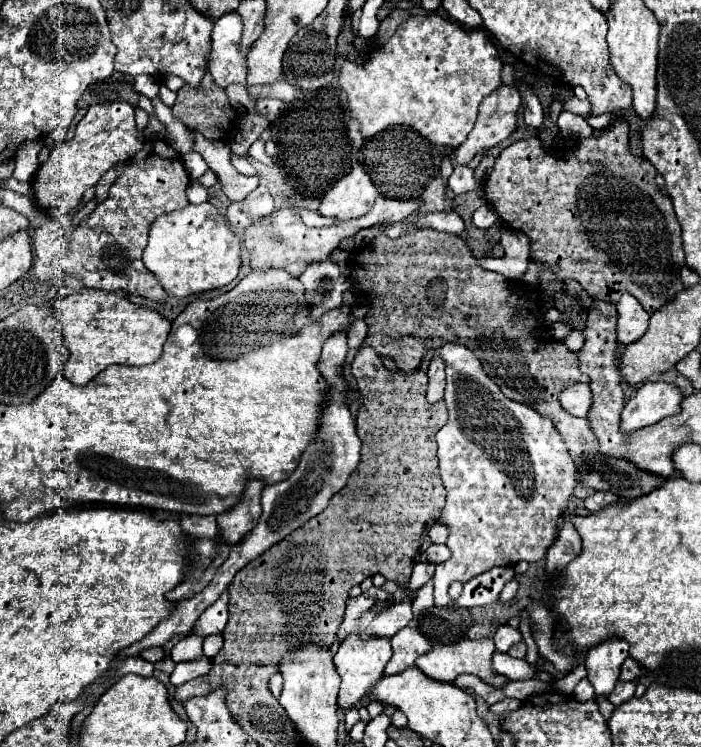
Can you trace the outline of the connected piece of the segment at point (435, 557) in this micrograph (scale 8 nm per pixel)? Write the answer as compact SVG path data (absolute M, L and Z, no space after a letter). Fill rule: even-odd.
M432 545L432 547L428 547L428 549L426 549L426 555L428 555L428 561L434 563L434 565L444 563L444 561L448 561L448 559L452 557L450 549L448 549L448 547L442 547L442 545Z

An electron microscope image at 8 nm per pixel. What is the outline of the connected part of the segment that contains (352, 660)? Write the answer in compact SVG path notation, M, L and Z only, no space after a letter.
M354 631L352 635L348 635L344 639L344 643L340 645L340 649L334 655L334 663L336 663L336 669L338 669L340 679L342 679L340 681L338 705L344 711L354 707L354 705L358 705L368 695L368 691L382 679L384 667L390 661L390 657L392 657L392 645L390 645L388 637L368 637L368 639L362 639L360 633Z

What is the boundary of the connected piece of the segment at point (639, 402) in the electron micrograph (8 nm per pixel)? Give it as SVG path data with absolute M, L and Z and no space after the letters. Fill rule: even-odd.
M646 381L636 395L626 403L622 411L622 433L638 431L646 425L654 425L664 417L680 413L680 401L684 393L666 381Z

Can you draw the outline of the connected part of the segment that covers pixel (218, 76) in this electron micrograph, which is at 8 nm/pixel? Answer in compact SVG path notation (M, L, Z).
M228 13L220 17L214 25L210 37L210 53L208 71L212 73L218 87L228 87L230 83L244 85L246 79L246 57L240 55L240 17L236 13Z

